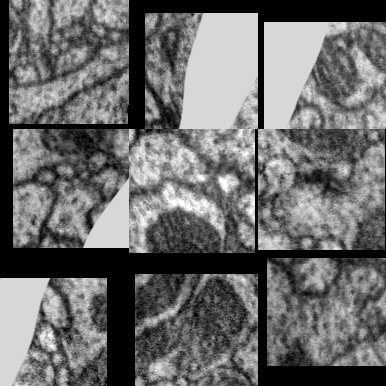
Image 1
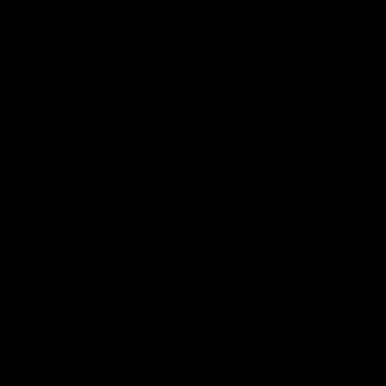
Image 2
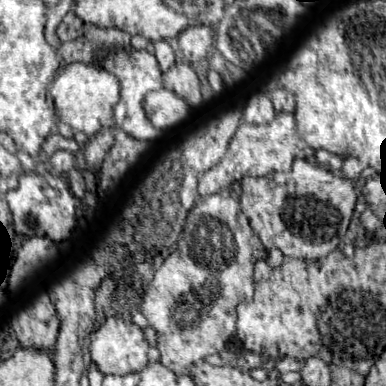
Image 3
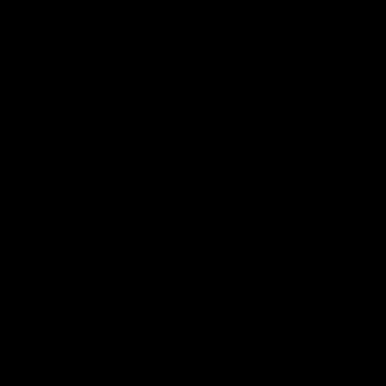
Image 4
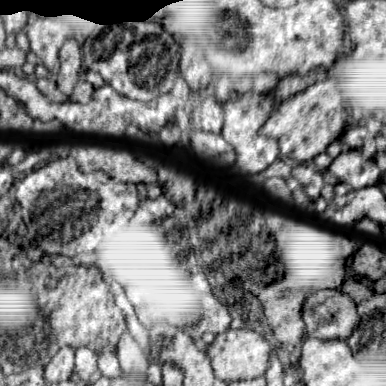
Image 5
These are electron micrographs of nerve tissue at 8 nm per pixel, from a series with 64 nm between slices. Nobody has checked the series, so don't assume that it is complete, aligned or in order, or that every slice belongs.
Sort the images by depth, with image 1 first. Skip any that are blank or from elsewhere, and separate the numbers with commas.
1, 5, 3

